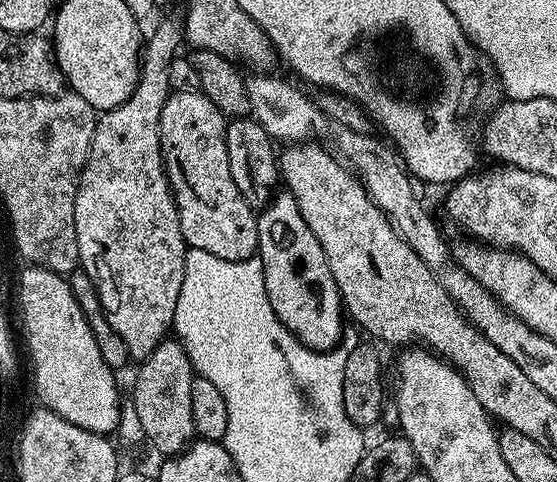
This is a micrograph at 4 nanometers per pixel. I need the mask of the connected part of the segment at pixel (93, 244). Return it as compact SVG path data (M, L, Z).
M181 19L162 20L154 28L154 33L144 40L144 47L140 53L140 67L138 70L138 81L132 90L132 94L120 106L112 110L101 113L97 117L98 125L92 134L92 146L86 159L86 164L82 168L82 177L78 180L76 190L76 246L78 247L79 265L94 280L96 290L100 294L100 302L104 306L104 314L108 318L112 330L124 338L124 346L128 346L128 354L131 361L141 362L147 360L160 346L162 340L167 339L168 333L174 327L174 315L176 314L176 298L180 298L180 286L184 282L184 262L188 245L180 230L180 218L178 217L178 207L174 201L174 196L170 192L170 180L166 177L166 167L162 161L162 147L160 146L160 110L164 110L164 102L171 94L171 86L168 82L168 68L172 62L180 55L180 49L184 44L184 24Z

